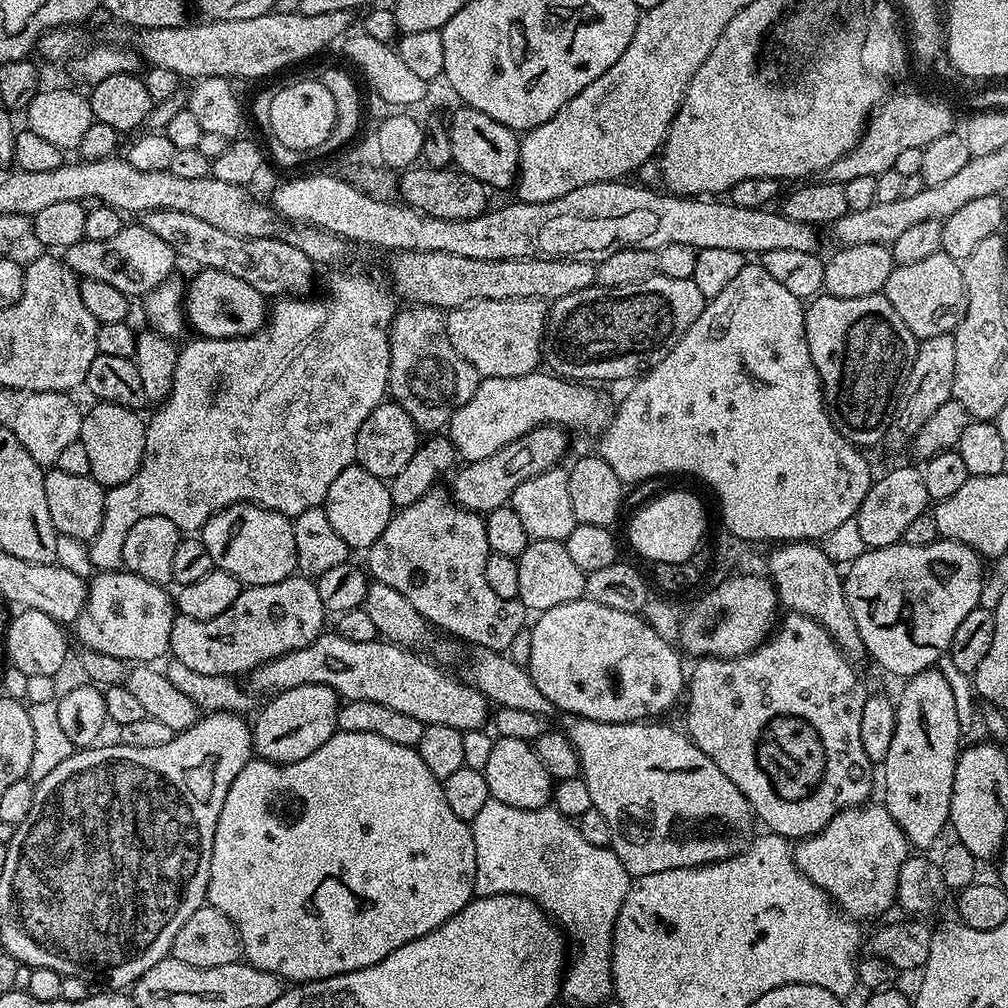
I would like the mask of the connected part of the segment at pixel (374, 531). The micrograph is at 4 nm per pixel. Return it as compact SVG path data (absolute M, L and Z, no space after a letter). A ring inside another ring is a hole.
M355 462L342 470L338 478L334 478L322 507L326 518L330 518L330 526L338 530L342 542L346 542L352 550L367 550L374 542L378 542L382 530L386 530L394 515L388 484Z

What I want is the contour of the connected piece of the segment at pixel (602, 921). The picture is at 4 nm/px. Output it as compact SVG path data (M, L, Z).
M491 798L482 806L482 811L478 813L478 818L470 822L472 837L474 838L474 858L476 859L476 869L474 870L474 893L476 896L501 896L502 894L514 894L515 896L525 896L538 905L543 912L548 913L553 921L558 922L559 927L576 943L576 948L580 951L580 956L571 957L566 968L566 975L562 981L563 999L568 999L572 1004L600 1004L604 999L613 995L612 990L612 935L618 914L622 910L622 904L626 902L626 894L632 889L634 878L618 862L618 854L612 852L611 847L590 846L586 838L582 838L579 827L569 817L561 814L554 806L547 808L535 808L534 810L522 810L518 806L506 806L506 802L498 802Z

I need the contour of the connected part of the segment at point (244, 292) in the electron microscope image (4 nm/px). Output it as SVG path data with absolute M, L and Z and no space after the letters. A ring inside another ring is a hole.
M206 268L197 271L197 276L187 281L184 311L189 325L197 328L205 340L229 340L239 336L252 336L264 327L269 315L269 301L254 286L226 274L222 270Z

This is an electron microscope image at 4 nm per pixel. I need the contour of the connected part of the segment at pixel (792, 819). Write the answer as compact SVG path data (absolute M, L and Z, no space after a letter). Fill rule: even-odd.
M788 614L785 620L783 617L779 621L772 635L752 652L744 656L735 656L732 660L721 660L719 656L700 658L693 664L696 665L690 668L690 679L686 684L686 735L695 742L698 750L702 750L702 754L706 754L706 758L710 758L710 762L714 762L714 766L718 766L718 770L722 770L722 774L726 774L726 778L730 778L730 782L734 782L734 786L738 786L738 790L742 790L742 794L750 802L755 819L759 823L761 820L767 831L776 832L789 842L805 840L807 836L818 836L845 808L858 808L871 797L868 795L872 792L874 762L862 746L862 710L866 706L870 692L869 689L864 689L864 684L856 673L857 665L841 652L832 635L821 624L811 620L809 616Z

